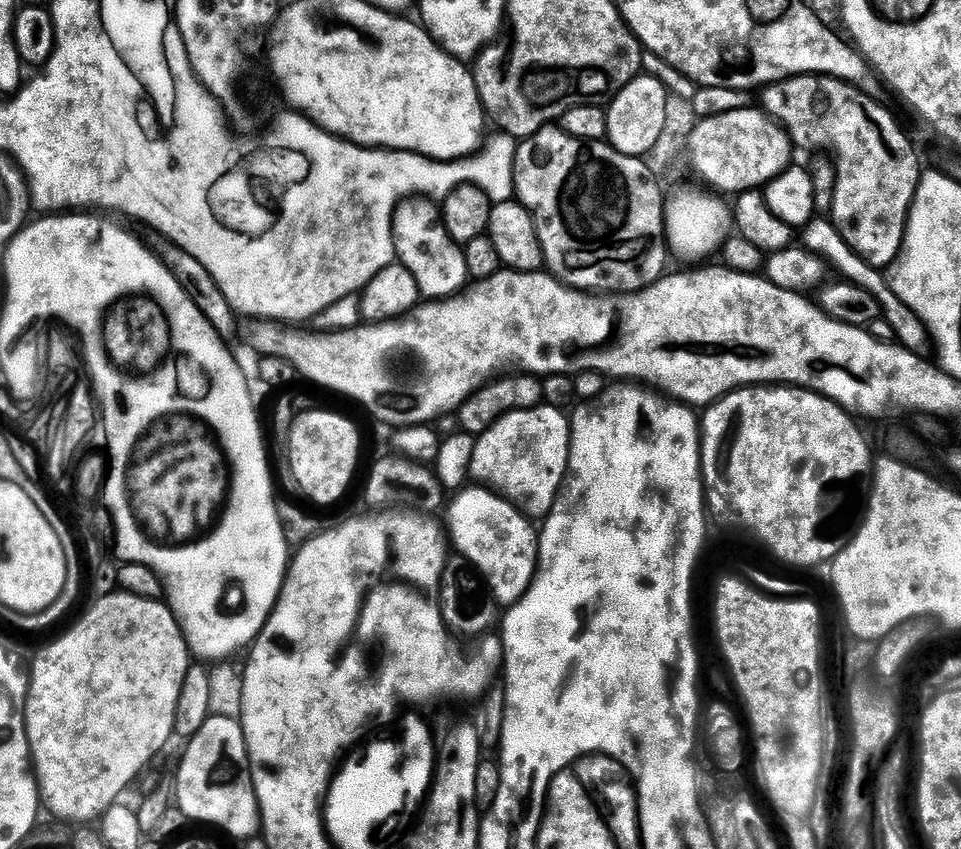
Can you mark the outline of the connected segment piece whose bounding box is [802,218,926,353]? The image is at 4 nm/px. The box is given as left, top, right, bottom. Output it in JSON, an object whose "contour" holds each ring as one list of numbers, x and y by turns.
{"contour":[[813,218,809,220,802,229,802,235,804,235,804,240,802,240,803,247,819,256,821,260,827,262,831,267,833,264,844,275,841,277,847,283,857,284,858,287,866,290,876,299,882,318,890,324,895,339,901,348,906,348,914,353,921,351,920,347,923,346,924,340,926,344,926,329,924,323,918,318,918,314,914,314,914,310,910,306,906,306,906,302,902,302,902,298,898,298,898,294,894,294,889,277,881,269,870,266,844,241,842,234,837,230,831,219]]}

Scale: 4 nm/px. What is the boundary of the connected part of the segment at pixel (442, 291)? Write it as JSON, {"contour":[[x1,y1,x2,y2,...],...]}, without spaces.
{"contour":[[410,198,396,210,396,217,392,220,392,233,396,238,396,254,399,263,404,265,410,274,414,274,414,282,418,282,418,290,421,297,429,301,446,300,451,296,465,291,469,283,466,270,466,258,461,245,455,244,444,225,444,217,441,209,433,201,427,198]]}

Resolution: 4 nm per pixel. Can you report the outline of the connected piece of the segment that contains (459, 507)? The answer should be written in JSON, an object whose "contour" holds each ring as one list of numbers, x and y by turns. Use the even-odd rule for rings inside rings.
{"contour":[[468,486,453,496,446,508,446,532,454,548,456,543,455,551,482,573,501,605,516,604,532,587,538,567,538,532,532,529,533,521,512,501,487,486]]}

